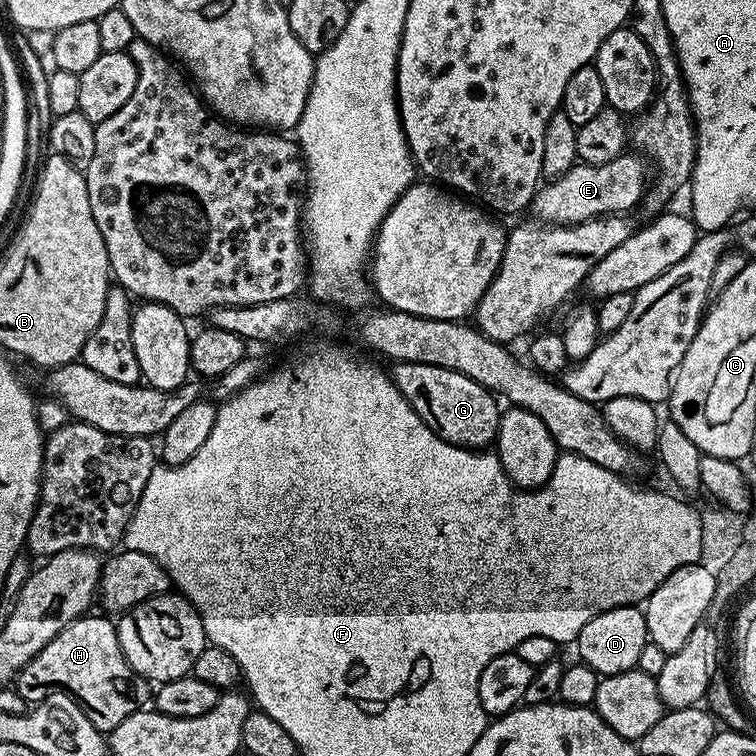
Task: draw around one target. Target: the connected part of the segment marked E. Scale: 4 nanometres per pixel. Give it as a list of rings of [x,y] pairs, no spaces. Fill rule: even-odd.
[[[625,154],[605,164],[578,162],[557,180],[547,181],[537,188],[532,197],[530,212],[537,216],[533,216],[537,221],[552,226],[581,224],[593,220],[595,216],[631,213],[631,208],[643,201],[646,191],[643,163],[645,161],[636,154]]]

